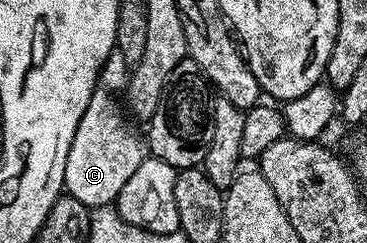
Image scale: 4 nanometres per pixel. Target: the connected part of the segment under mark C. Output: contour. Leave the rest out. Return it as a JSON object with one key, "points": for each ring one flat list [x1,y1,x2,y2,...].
{"points":[[103,88,95,89,89,100,89,108,85,108,85,116,81,116,81,120,77,124,77,132,73,132,73,144,69,148,69,156,65,160,63,185,66,193,81,200,81,204,85,204,89,208,110,207,118,199,121,188,125,188,129,176,133,176,133,172,137,172,137,168,141,168,143,161,149,157,149,147,146,141,141,137,140,131,138,134,127,123,128,115,121,102,120,106,118,100,109,91,103,90]]}

